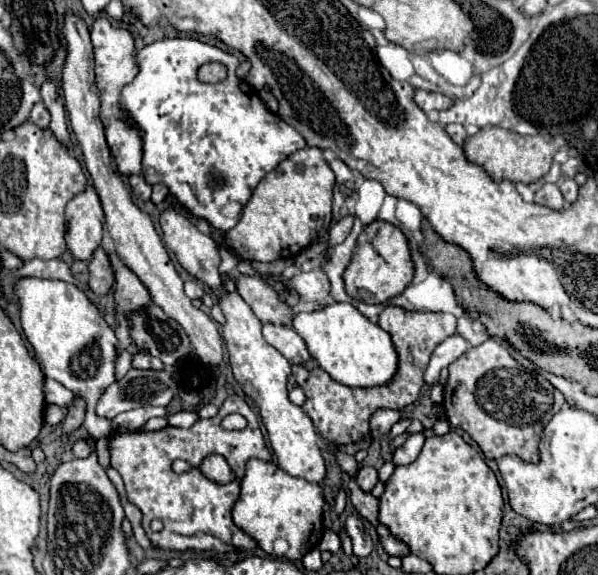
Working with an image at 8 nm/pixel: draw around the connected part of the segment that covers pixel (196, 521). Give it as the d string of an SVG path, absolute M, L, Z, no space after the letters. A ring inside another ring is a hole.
M230 395L220 407L218 415L212 419L198 419L190 429L166 427L160 431L122 431L110 439L110 457L112 467L122 475L128 501L140 507L144 513L142 525L148 539L162 549L168 551L216 551L226 553L230 549L252 551L258 543L244 533L232 521L232 507L240 495L240 481L246 473L246 461L256 457L262 461L272 461L268 447L264 445L264 437L258 427L258 419L254 411L246 405L246 401L238 395ZM230 413L240 413L248 419L248 427L244 431L226 431L222 429L222 419ZM210 453L218 453L226 457L236 479L228 485L218 485L208 481L198 465ZM176 459L184 459L192 465L188 473L176 475L172 471L172 463ZM160 519L164 529L154 533L150 529L150 521Z

